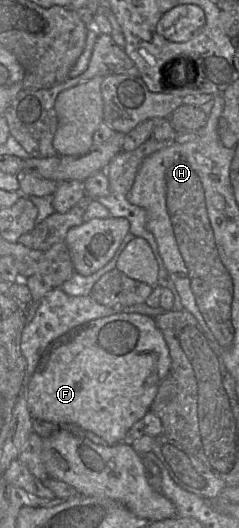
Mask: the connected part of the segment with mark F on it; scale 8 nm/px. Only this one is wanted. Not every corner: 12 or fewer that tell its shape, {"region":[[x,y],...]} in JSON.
{"region":[[117,313],[48,344],[23,389],[33,420],[108,445],[171,365],[153,317]]}

